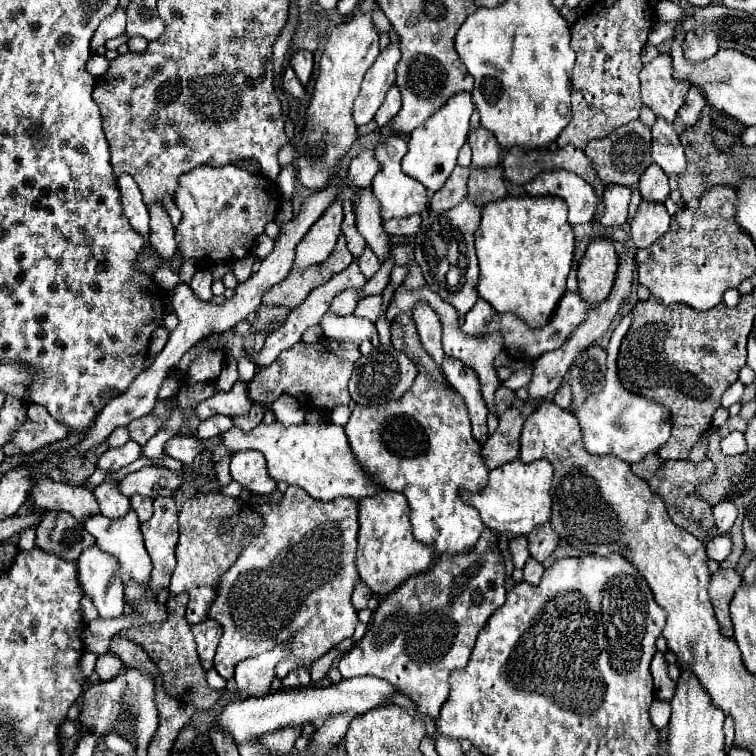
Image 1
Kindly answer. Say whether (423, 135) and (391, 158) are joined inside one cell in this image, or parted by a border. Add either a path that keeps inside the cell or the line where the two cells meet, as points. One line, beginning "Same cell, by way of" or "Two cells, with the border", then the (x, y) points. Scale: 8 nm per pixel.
Two cells, with the border (407, 143), (408, 149), (401, 161), (403, 171), (413, 177), (413, 179), (420, 181), (428, 190)

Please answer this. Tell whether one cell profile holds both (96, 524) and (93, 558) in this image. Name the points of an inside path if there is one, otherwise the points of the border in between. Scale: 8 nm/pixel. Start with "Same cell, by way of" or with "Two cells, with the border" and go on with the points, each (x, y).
Two cells, with the border (96, 545), (101, 551), (105, 551), (106, 554), (112, 555), (112, 558), (116, 559), (116, 562), (118, 562), (120, 567), (119, 575), (124, 586)

